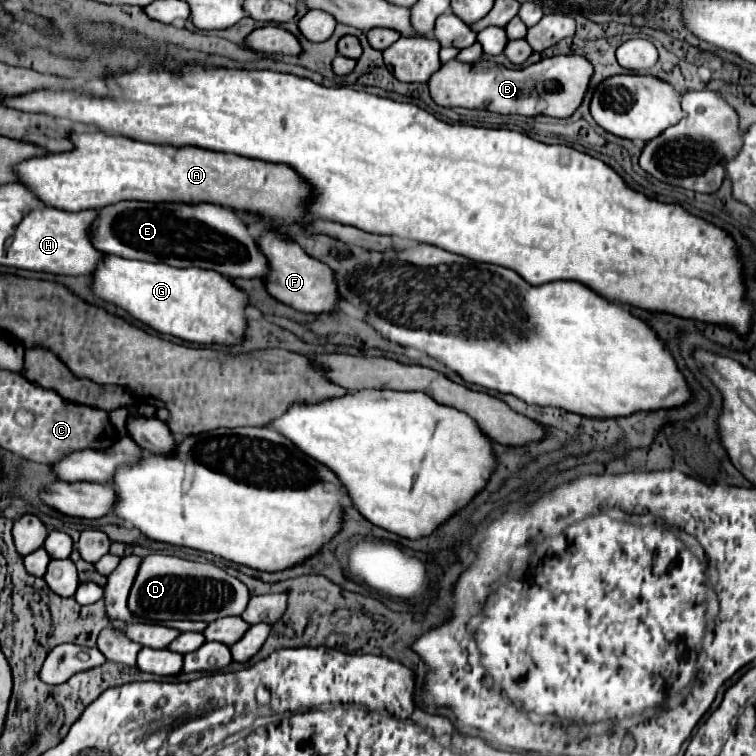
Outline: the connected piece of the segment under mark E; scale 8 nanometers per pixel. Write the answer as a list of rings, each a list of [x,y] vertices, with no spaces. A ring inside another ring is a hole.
[[[119,201],[115,205],[99,207],[95,217],[91,243],[101,253],[119,255],[139,261],[161,261],[173,267],[201,267],[213,269],[225,277],[263,277],[267,273],[267,259],[259,253],[255,239],[249,235],[245,223],[227,207],[213,203],[145,203]]]

